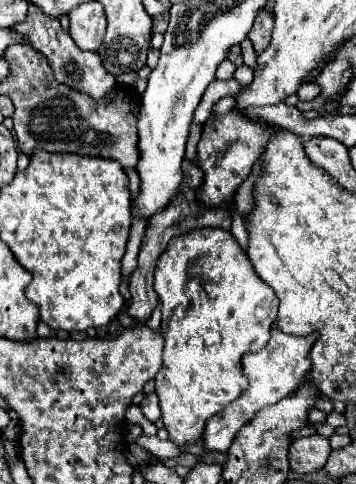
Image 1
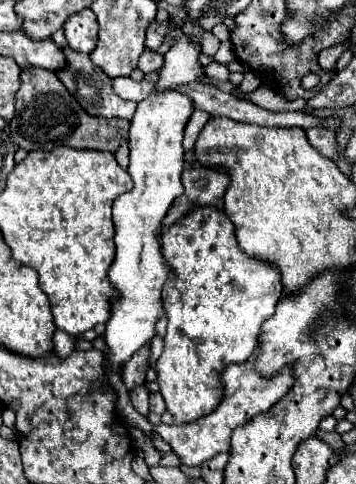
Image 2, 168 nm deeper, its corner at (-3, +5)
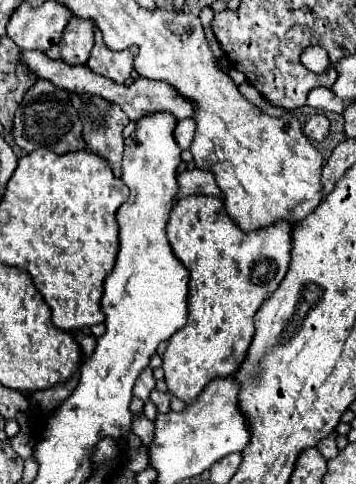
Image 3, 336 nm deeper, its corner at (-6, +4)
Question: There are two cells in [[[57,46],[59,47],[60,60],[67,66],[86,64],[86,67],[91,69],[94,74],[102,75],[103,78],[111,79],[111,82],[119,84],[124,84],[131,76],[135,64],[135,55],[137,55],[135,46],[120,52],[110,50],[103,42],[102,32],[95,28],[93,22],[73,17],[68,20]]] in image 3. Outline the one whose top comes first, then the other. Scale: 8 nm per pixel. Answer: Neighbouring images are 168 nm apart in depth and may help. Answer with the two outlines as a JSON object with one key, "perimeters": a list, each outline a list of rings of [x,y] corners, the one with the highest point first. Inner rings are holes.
{"perimeters":[[[[70,18],[60,42],[60,60],[67,66],[84,65],[95,43],[95,25],[87,19]]],[[[95,28],[95,43],[85,64],[94,74],[111,79],[113,83],[124,84],[133,72],[135,55],[135,46],[120,52],[110,50],[103,42],[102,32]]]]}

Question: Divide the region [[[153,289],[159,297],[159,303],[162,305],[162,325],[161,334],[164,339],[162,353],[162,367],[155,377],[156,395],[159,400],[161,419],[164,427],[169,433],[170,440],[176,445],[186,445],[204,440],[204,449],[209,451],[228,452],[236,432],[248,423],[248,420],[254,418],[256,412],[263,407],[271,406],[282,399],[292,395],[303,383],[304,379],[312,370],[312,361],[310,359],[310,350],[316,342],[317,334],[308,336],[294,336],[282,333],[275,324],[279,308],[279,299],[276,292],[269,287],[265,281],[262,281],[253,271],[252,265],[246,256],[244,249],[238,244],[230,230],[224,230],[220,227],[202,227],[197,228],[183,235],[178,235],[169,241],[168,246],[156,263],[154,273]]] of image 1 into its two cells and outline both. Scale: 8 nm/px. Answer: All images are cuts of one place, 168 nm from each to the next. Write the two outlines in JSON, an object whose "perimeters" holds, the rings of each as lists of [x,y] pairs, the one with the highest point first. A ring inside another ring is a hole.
{"perimeters":[[[[202,227],[197,228],[183,235],[178,235],[169,241],[168,246],[156,263],[154,273],[153,289],[159,297],[159,303],[162,305],[162,325],[161,334],[164,339],[164,347],[162,353],[162,367],[155,377],[156,395],[159,400],[161,419],[164,427],[169,433],[170,440],[176,445],[186,445],[201,440],[204,433],[205,424],[209,417],[216,415],[222,411],[229,403],[241,395],[243,391],[248,389],[248,379],[242,371],[242,356],[248,353],[255,353],[264,349],[270,339],[270,331],[275,324],[276,316],[279,308],[279,299],[276,292],[269,287],[265,281],[262,281],[253,271],[252,265],[246,256],[244,249],[238,244],[230,230],[224,230],[220,227]]],[[[276,324],[270,331],[270,339],[264,349],[242,356],[242,371],[248,379],[248,389],[216,415],[209,417],[205,424],[201,440],[204,440],[204,449],[209,451],[228,452],[236,432],[254,418],[256,412],[263,407],[271,406],[292,395],[303,383],[312,370],[310,350],[316,342],[317,334],[308,336],[294,336],[282,333]]]]}

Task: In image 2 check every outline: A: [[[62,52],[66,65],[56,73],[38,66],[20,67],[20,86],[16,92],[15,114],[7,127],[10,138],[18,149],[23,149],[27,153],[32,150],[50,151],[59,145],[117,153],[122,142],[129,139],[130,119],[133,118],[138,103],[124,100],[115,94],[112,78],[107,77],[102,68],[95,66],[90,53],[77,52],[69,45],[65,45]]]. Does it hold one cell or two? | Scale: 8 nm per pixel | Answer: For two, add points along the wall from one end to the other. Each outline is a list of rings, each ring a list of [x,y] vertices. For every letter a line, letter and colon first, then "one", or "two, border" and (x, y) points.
A: two, border (56, 73), (56, 77), (64, 87), (89, 113), (129, 119)

